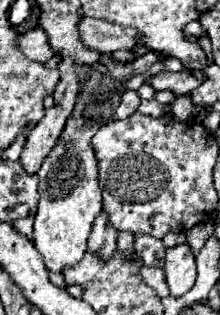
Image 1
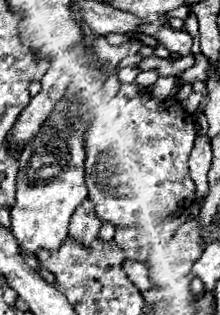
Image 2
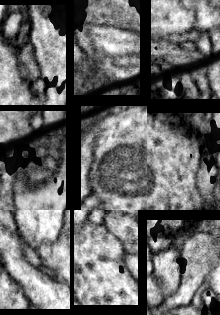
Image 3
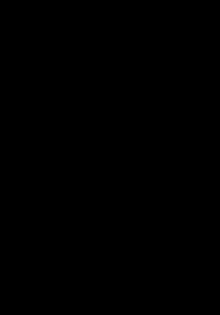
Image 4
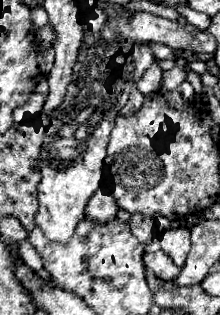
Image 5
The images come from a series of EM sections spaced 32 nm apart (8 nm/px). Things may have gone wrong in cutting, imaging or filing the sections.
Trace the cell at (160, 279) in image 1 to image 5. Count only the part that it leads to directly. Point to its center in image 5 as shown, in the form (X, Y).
(160, 263)

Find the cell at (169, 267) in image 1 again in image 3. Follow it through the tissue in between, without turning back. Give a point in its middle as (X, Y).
(167, 266)

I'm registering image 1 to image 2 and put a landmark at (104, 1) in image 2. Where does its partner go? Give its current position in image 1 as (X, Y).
(114, 20)

